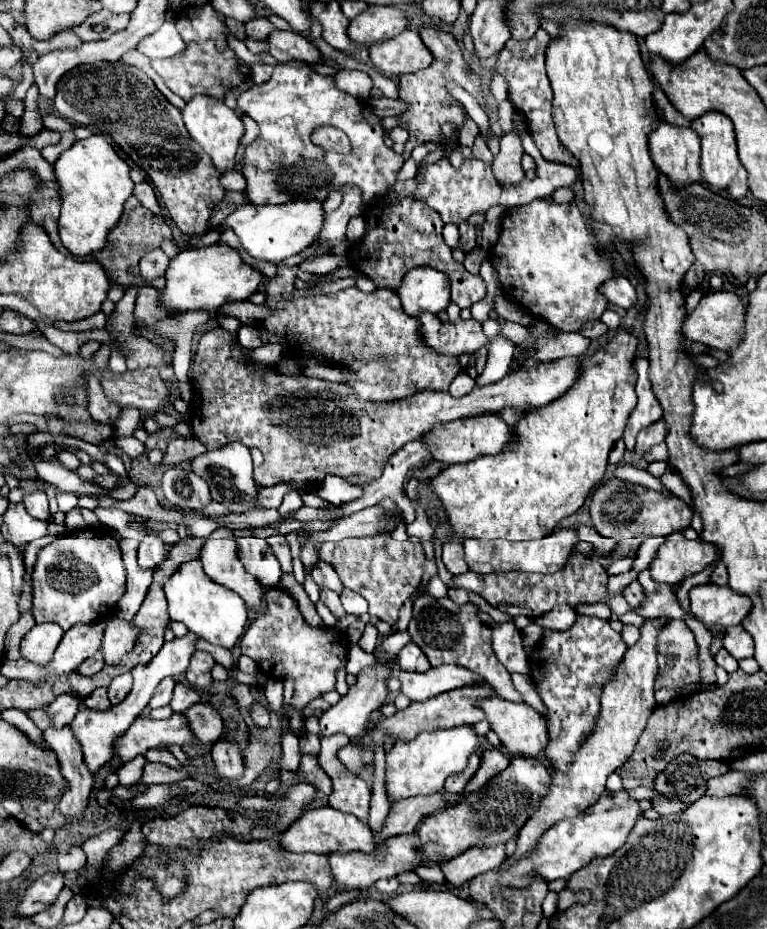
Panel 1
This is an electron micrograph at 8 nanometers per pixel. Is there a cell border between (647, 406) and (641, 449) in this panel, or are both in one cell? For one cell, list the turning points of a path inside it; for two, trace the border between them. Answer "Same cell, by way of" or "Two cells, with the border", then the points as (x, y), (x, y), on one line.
Two cells, with the border (635, 450), (635, 443), (638, 434), (644, 428), (647, 428), (648, 426), (651, 426), (652, 424), (655, 424), (658, 420), (662, 419)

